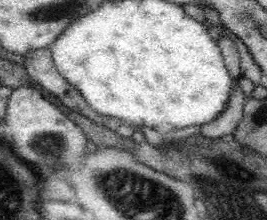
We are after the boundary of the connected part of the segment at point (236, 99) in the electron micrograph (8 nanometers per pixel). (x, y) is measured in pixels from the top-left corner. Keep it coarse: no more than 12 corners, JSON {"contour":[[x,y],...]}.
{"contour":[[233,78],[225,111],[198,133],[223,137],[237,129],[247,99]]}

